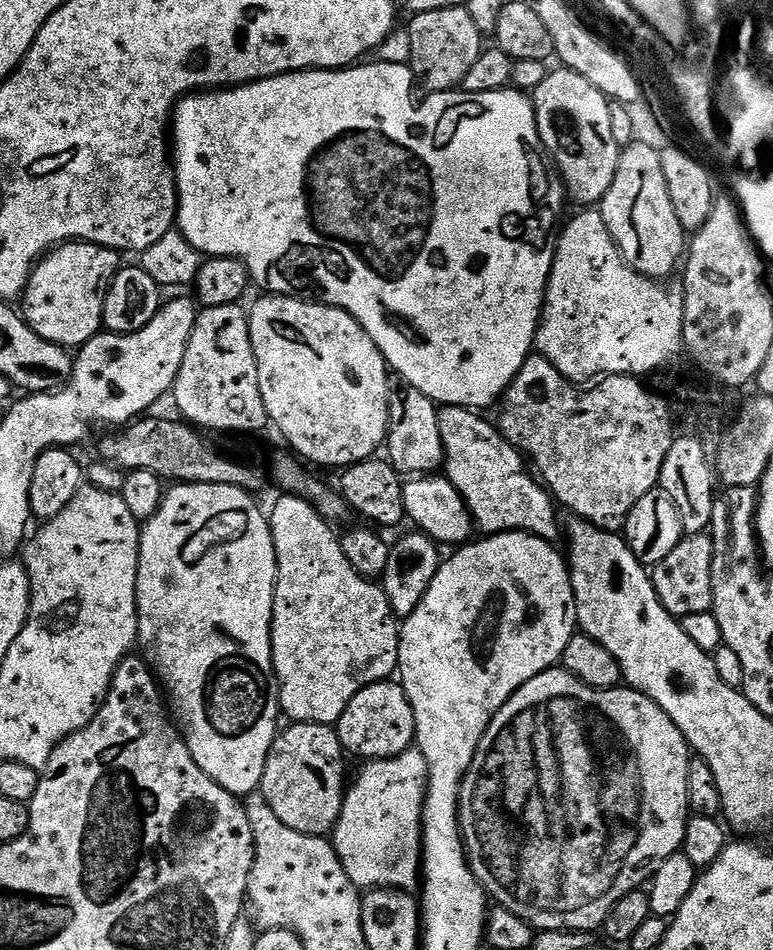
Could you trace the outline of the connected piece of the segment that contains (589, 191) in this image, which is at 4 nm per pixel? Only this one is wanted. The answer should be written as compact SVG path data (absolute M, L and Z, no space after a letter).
M567 66L561 69L561 72L549 71L542 86L530 96L536 108L540 146L547 159L556 163L568 183L569 194L580 206L596 206L604 199L606 190L610 190L610 182L614 182L622 151L621 145L614 142L614 130L610 126L610 100L582 73L573 72Z

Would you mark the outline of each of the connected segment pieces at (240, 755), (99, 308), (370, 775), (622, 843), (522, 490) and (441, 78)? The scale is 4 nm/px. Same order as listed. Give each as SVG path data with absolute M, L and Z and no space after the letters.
M176 482L164 493L158 514L143 521L140 529L140 561L136 575L136 617L140 619L138 644L142 649L156 679L162 685L171 711L182 729L184 743L187 744L194 762L218 782L231 796L245 798L259 789L268 755L278 735L276 723L282 720L280 706L280 681L276 679L276 667L272 657L272 607L276 597L276 543L272 537L272 526L266 512L256 505L251 491L236 484L185 484Z
M69 242L59 245L36 261L32 269L30 287L22 297L22 315L28 325L43 340L59 344L65 350L79 349L90 338L100 335L104 328L104 291L122 267L121 253L115 248L103 248L101 244Z
M413 746L407 752L391 756L389 760L374 760L363 765L360 777L356 780L356 785L347 789L344 805L340 811L340 819L336 821L336 827L330 836L330 843L336 849L336 857L346 870L350 882L354 882L361 890L375 890L378 888L391 888L393 890L412 890L412 887L419 885L422 880L422 837L424 835L424 802L428 795L428 763L419 747Z
M562 666L548 668L542 674L538 674L534 678L530 678L530 682L526 682L518 691L509 698L508 703L504 704L498 710L498 714L490 722L490 726L486 730L486 734L480 739L478 750L472 759L472 765L468 767L468 773L464 776L464 781L460 783L460 799L458 801L458 827L462 837L462 847L468 858L468 867L476 876L476 881L484 889L489 897L496 899L495 903L501 908L508 908L514 915L518 915L528 925L536 930L546 931L564 931L564 932L587 932L595 933L597 930L603 929L606 918L610 914L610 910L620 899L628 892L635 892L649 879L651 873L656 871L656 867L660 865L666 858L670 858L675 852L681 851L684 846L684 835L686 834L686 826L690 819L690 809L688 806L688 762L690 759L690 749L684 735L678 730L678 726L670 717L666 715L649 696L644 696L634 688L627 686L617 686L614 688L590 688L587 684L581 684L574 674L570 674Z
M444 406L438 411L444 443L442 468L449 482L462 494L475 527L484 534L523 530L543 540L555 541L562 532L562 524L556 521L557 501L535 475L532 477L524 469L521 453L500 435L499 427L487 424L480 416L483 415L471 408Z
M467 7L439 8L429 12L417 12L406 24L410 34L410 50L412 51L411 69L417 85L425 89L425 93L451 92L463 85L470 66L478 62L482 51L482 37L474 18Z

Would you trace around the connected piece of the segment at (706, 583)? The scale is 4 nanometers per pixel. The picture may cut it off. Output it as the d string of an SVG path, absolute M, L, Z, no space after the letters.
M707 531L693 532L685 535L684 539L662 558L651 569L652 585L656 587L662 606L671 616L683 618L690 614L706 614L712 611L714 602L714 582L712 572L718 563L718 544L708 537Z

